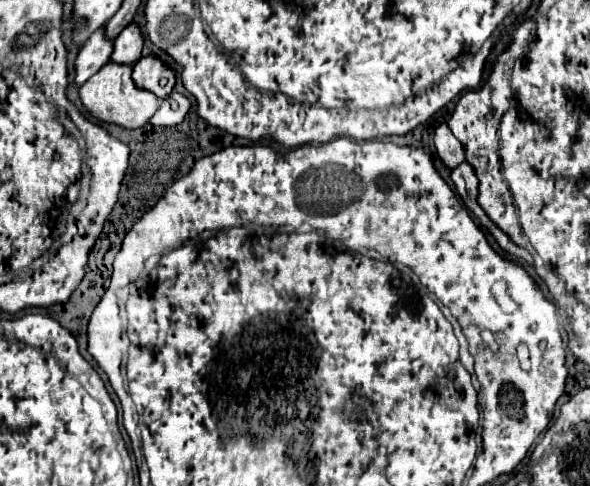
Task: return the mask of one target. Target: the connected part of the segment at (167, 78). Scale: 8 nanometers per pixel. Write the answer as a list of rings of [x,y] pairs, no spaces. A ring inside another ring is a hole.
[[[148,55],[148,57],[142,57],[134,65],[132,81],[134,81],[134,85],[138,89],[150,91],[158,99],[164,99],[164,97],[168,97],[172,93],[176,77],[174,77],[174,71],[168,69],[160,59]]]

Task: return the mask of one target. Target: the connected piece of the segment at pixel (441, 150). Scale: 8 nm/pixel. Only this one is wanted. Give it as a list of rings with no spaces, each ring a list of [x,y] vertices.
[[[442,123],[436,129],[436,137],[434,137],[434,145],[436,145],[436,153],[442,159],[442,163],[448,169],[458,167],[464,161],[464,147],[460,145],[460,141],[452,135],[452,131],[448,129],[446,123]]]

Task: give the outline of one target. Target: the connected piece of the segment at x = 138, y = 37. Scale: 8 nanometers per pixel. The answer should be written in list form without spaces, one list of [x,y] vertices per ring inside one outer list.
[[[128,25],[114,41],[114,51],[110,55],[112,63],[118,65],[134,65],[142,57],[144,37],[138,25]]]

